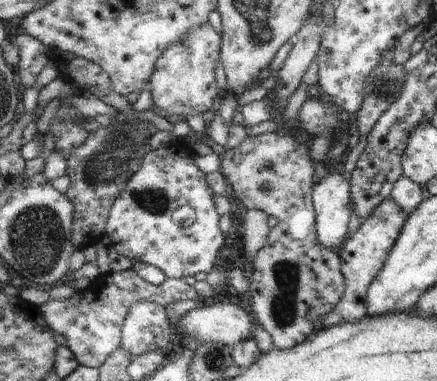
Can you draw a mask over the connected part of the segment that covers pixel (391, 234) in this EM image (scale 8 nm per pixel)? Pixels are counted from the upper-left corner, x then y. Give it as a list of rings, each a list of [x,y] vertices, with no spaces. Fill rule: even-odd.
[[[387,199],[379,208],[359,228],[350,233],[346,242],[341,246],[340,256],[342,257],[342,271],[346,276],[346,294],[337,303],[337,306],[323,320],[322,324],[329,328],[337,324],[347,322],[359,322],[367,314],[367,293],[370,291],[371,282],[375,280],[377,274],[381,274],[386,267],[387,260],[390,259],[391,252],[394,251],[395,244],[398,243],[402,235],[403,227],[407,224],[408,215],[403,212],[393,199]]]

